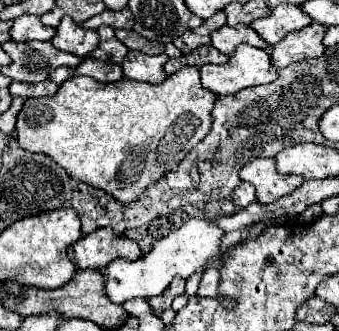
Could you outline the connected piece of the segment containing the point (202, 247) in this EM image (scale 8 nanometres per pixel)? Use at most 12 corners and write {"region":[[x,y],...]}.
{"region":[[190,219],[136,261],[100,273],[112,303],[160,295],[218,267],[220,227]]}

